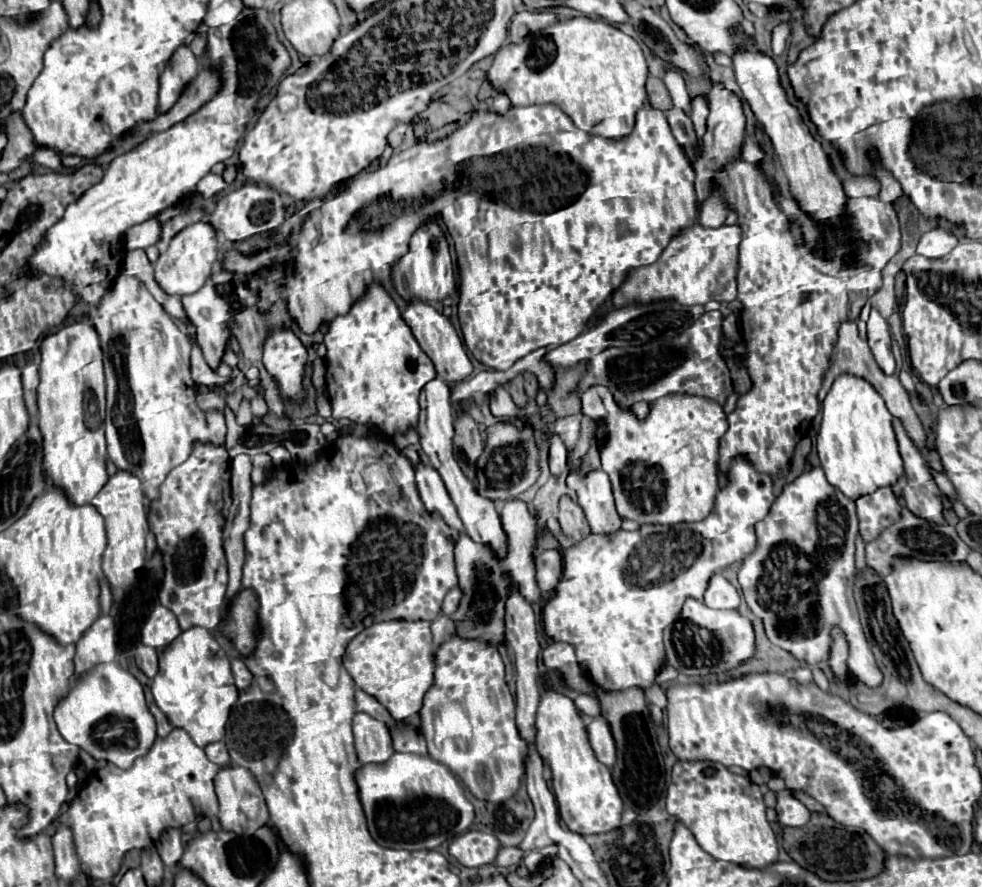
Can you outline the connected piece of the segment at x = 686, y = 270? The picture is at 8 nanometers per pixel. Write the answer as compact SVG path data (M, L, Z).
M724 224L720 228L692 226L682 230L666 246L662 256L650 264L628 272L626 282L612 294L614 308L628 304L650 304L656 300L676 300L680 304L706 304L710 300L736 300L736 268L738 268L740 226Z

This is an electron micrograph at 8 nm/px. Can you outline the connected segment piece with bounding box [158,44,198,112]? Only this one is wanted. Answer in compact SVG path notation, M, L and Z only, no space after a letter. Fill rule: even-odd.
M182 44L172 54L166 70L160 76L160 102L158 110L166 112L174 106L174 102L180 98L186 84L198 74L198 58L192 54L192 50Z

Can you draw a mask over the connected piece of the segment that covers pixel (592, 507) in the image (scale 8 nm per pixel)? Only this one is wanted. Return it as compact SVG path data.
M570 470L568 478L566 478L566 486L578 494L578 504L584 508L584 514L586 514L588 524L590 524L594 534L620 530L622 518L618 516L616 506L614 506L614 496L612 496L610 480L608 480L608 476L602 470L588 470L586 474L582 474L580 470Z

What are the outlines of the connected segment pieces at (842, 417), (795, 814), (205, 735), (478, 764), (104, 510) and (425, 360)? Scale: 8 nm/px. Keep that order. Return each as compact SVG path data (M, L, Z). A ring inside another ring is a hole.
M848 372L840 374L822 402L822 424L816 450L824 474L844 496L856 500L882 486L892 486L902 474L902 458L882 396L864 378Z
M782 790L776 794L778 802L776 802L776 814L778 814L778 822L782 826L788 826L788 828L802 828L808 820L810 820L810 812L808 808L798 802L790 790Z
M194 626L184 630L172 644L160 652L160 672L152 680L152 694L158 708L168 720L190 734L198 746L218 742L224 736L224 726L232 704L238 700L238 690L230 672L230 660L214 634Z
M450 636L436 654L434 686L424 696L424 706L420 710L420 730L428 740L428 754L448 766L478 800L504 802L516 794L524 778L526 742L522 742L520 734L516 732L514 712L514 698L504 680L504 664L498 650L486 642Z
M116 472L108 478L104 488L92 498L90 502L96 506L96 510L106 520L106 534L108 534L108 546L104 550L102 558L102 570L108 578L108 582L116 588L130 586L136 580L138 568L144 566L146 560L146 534L148 534L148 520L144 510L144 494L140 486L140 478L132 476L130 472Z
M372 282L348 314L336 316L336 320L330 322L324 344L328 348L326 386L336 420L348 418L378 428L390 422L394 424L390 430L398 430L400 434L416 426L420 412L418 394L424 384L436 376L436 370L382 284Z

